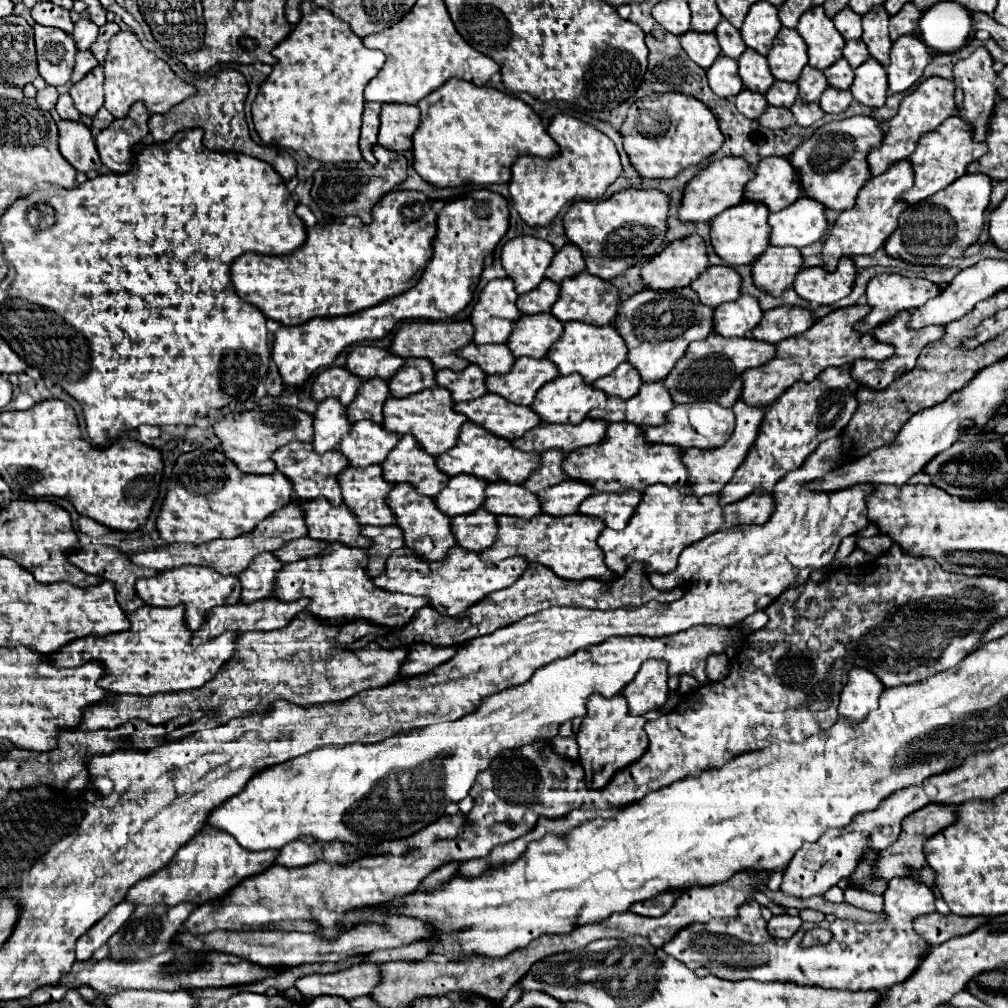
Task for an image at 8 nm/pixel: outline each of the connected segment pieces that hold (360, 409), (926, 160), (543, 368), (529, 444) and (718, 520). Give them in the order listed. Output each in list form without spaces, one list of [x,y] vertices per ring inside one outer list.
[[[370,378],[362,382],[362,388],[358,390],[358,396],[352,400],[348,410],[348,420],[372,420],[376,424],[382,424],[382,406],[384,400],[390,396],[388,384],[380,378]]]
[[[950,116],[934,132],[926,132],[926,136],[918,140],[918,148],[908,156],[908,162],[914,170],[914,186],[908,192],[904,192],[900,200],[906,204],[918,204],[920,200],[940,192],[942,188],[950,186],[954,180],[964,176],[966,166],[984,156],[984,152],[988,152],[988,148],[984,142],[978,144],[972,140],[970,124],[960,116]]]
[[[516,358],[508,374],[486,376],[486,388],[490,394],[498,394],[508,402],[530,406],[536,392],[556,376],[556,366],[546,358]]]
[[[586,418],[582,424],[538,424],[528,430],[524,436],[512,440],[514,448],[522,452],[544,452],[544,450],[562,450],[572,452],[574,448],[598,444],[606,432],[606,422]]]
[[[654,484],[642,492],[642,502],[638,504],[634,516],[622,532],[602,530],[598,536],[598,546],[604,550],[606,566],[614,572],[614,578],[624,574],[624,568],[632,562],[644,562],[644,568],[658,574],[668,574],[676,568],[678,556],[686,546],[702,540],[718,530],[728,530],[740,524],[764,524],[774,512],[774,498],[768,492],[754,492],[744,500],[720,506],[718,496],[696,498],[688,486],[666,488],[664,484]]]

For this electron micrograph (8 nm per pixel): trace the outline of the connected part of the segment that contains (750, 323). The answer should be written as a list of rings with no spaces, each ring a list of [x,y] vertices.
[[[742,294],[738,300],[714,308],[714,332],[726,338],[746,338],[760,322],[760,318],[762,310],[758,306],[758,300]]]

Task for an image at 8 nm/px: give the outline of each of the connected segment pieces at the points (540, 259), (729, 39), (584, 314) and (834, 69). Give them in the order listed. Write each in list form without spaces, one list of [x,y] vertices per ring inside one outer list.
[[[534,236],[512,238],[502,248],[502,268],[514,280],[518,294],[530,292],[532,288],[536,288],[544,280],[544,272],[546,272],[548,264],[552,262],[552,258],[554,258],[554,246],[550,242],[546,242],[542,238],[534,238]]]
[[[722,20],[722,22],[718,24],[718,28],[716,28],[716,36],[718,36],[718,42],[720,42],[722,54],[728,56],[728,58],[738,60],[740,54],[746,50],[744,40],[740,38],[740,32],[738,32],[728,20]]]
[[[582,272],[560,284],[560,296],[554,302],[550,312],[560,322],[578,320],[578,322],[586,322],[586,324],[594,324],[594,326],[606,326],[606,324],[614,322],[618,304],[620,304],[620,294],[614,284],[610,284],[606,280],[598,280],[598,276],[592,276],[588,272]]]
[[[840,58],[834,66],[826,68],[824,76],[832,88],[840,88],[840,90],[848,90],[854,82],[854,70],[844,58]]]

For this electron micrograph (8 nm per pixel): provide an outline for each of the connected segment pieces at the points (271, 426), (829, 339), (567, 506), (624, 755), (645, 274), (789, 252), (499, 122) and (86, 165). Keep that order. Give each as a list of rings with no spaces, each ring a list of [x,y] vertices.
[[[268,404],[254,410],[244,410],[238,414],[230,414],[214,424],[214,434],[220,440],[220,448],[228,460],[246,472],[246,474],[272,474],[276,472],[276,464],[272,462],[272,452],[280,446],[298,440],[312,442],[312,416],[298,408],[284,408],[280,404]]]
[[[848,306],[830,312],[828,316],[816,320],[812,328],[808,328],[802,336],[794,336],[790,340],[782,340],[776,344],[776,356],[764,366],[750,368],[742,372],[742,394],[740,398],[750,406],[766,406],[772,404],[780,394],[784,394],[798,380],[810,382],[828,366],[844,366],[852,364],[858,358],[868,360],[886,360],[894,352],[890,344],[882,344],[874,340],[872,334],[856,334],[852,328],[860,318],[870,312],[868,306]]]
[[[564,480],[552,488],[538,492],[538,500],[542,500],[542,514],[560,518],[576,514],[580,502],[590,494],[594,494],[594,488],[590,488],[590,484],[578,480]]]
[[[598,694],[590,696],[588,714],[584,716],[576,738],[580,746],[580,764],[586,772],[586,784],[590,788],[596,790],[604,788],[616,772],[634,764],[634,760],[642,758],[642,754],[648,748],[648,736],[644,732],[644,724],[646,724],[644,716],[632,716],[628,712],[628,704],[622,694],[610,700]]]
[[[688,236],[668,244],[654,260],[642,266],[640,278],[646,288],[672,290],[688,286],[708,268],[706,246],[700,236]]]
[[[768,246],[766,252],[752,264],[752,278],[756,288],[780,296],[788,290],[802,268],[802,256],[798,248]]]
[[[452,78],[442,88],[424,96],[418,104],[420,108],[420,124],[414,132],[414,170],[434,186],[490,186],[510,182],[512,164],[518,156],[530,154],[540,158],[550,158],[558,154],[558,144],[548,136],[546,126],[540,116],[520,98],[500,92],[488,86],[474,86],[466,80]]]
[[[60,120],[58,122],[58,146],[60,154],[80,172],[90,172],[98,170],[102,166],[100,156],[96,152],[94,138],[90,130],[82,122],[70,122],[70,120]]]

